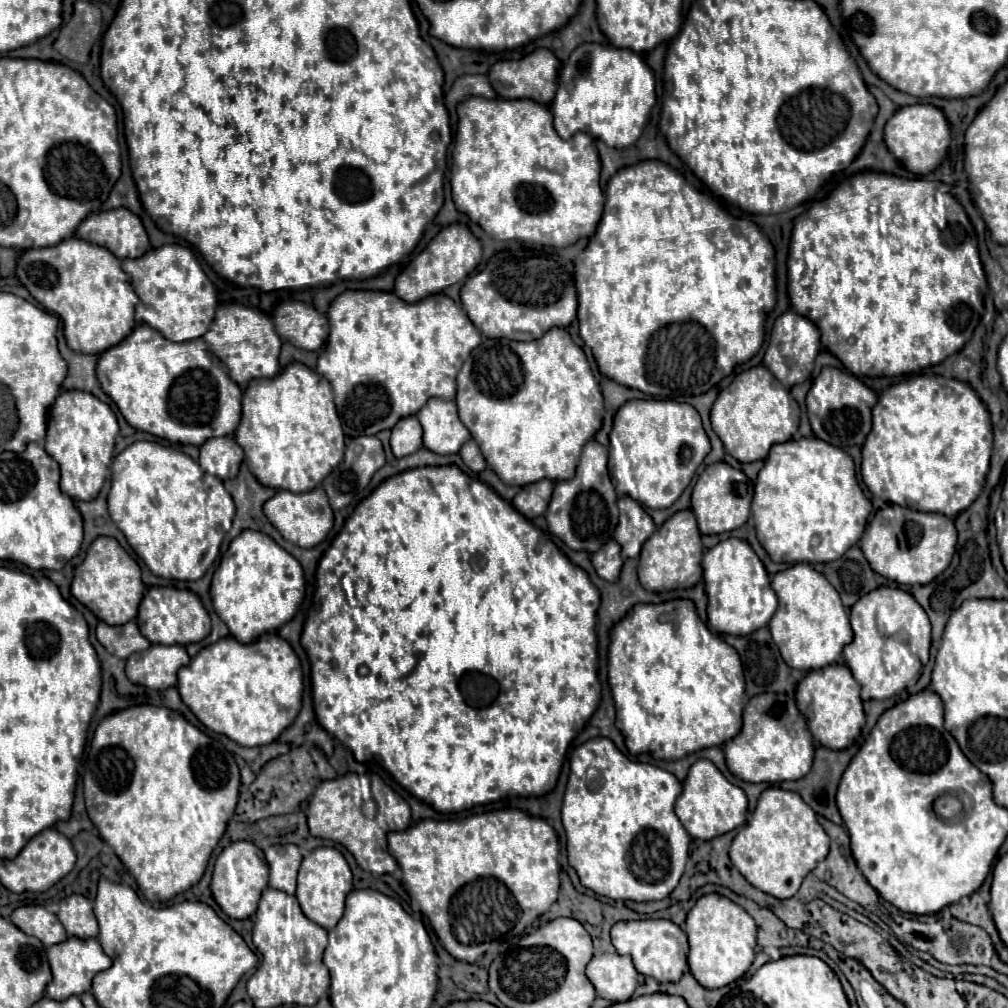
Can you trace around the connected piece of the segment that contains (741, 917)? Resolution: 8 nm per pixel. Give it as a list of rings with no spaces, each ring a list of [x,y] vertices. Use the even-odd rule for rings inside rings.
[[[704,895],[686,917],[684,931],[690,941],[690,973],[706,989],[720,989],[738,981],[752,965],[756,955],[756,923],[740,905],[722,895]]]

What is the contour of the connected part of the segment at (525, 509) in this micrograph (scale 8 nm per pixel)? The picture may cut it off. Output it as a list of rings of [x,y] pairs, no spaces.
[[[550,479],[536,481],[532,485],[522,487],[522,491],[512,499],[512,505],[516,505],[518,513],[524,513],[528,519],[536,519],[542,515],[548,507],[548,497],[552,497],[554,483]]]

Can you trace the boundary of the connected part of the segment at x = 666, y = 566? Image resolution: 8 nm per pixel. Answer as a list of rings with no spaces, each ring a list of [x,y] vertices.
[[[690,509],[678,511],[672,515],[662,527],[654,531],[654,535],[644,543],[640,553],[638,577],[644,589],[652,593],[672,591],[672,589],[688,589],[702,581],[702,541],[696,525],[696,517]]]

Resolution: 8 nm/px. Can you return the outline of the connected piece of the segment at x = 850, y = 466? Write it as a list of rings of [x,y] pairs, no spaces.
[[[816,437],[774,445],[752,497],[758,541],[776,563],[814,565],[840,559],[860,541],[870,511],[872,503],[858,485],[852,457]]]

